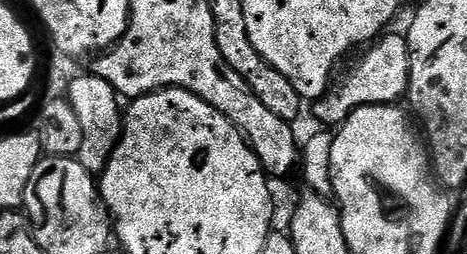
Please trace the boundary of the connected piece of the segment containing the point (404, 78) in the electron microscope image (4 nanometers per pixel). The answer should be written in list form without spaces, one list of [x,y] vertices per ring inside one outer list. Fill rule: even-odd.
[[[383,34],[369,48],[371,51],[343,77],[338,91],[331,90],[313,104],[314,115],[322,122],[319,124],[330,129],[337,128],[357,107],[394,105],[401,95],[403,98],[407,94],[410,85],[410,47],[406,44],[405,34],[390,34]]]

